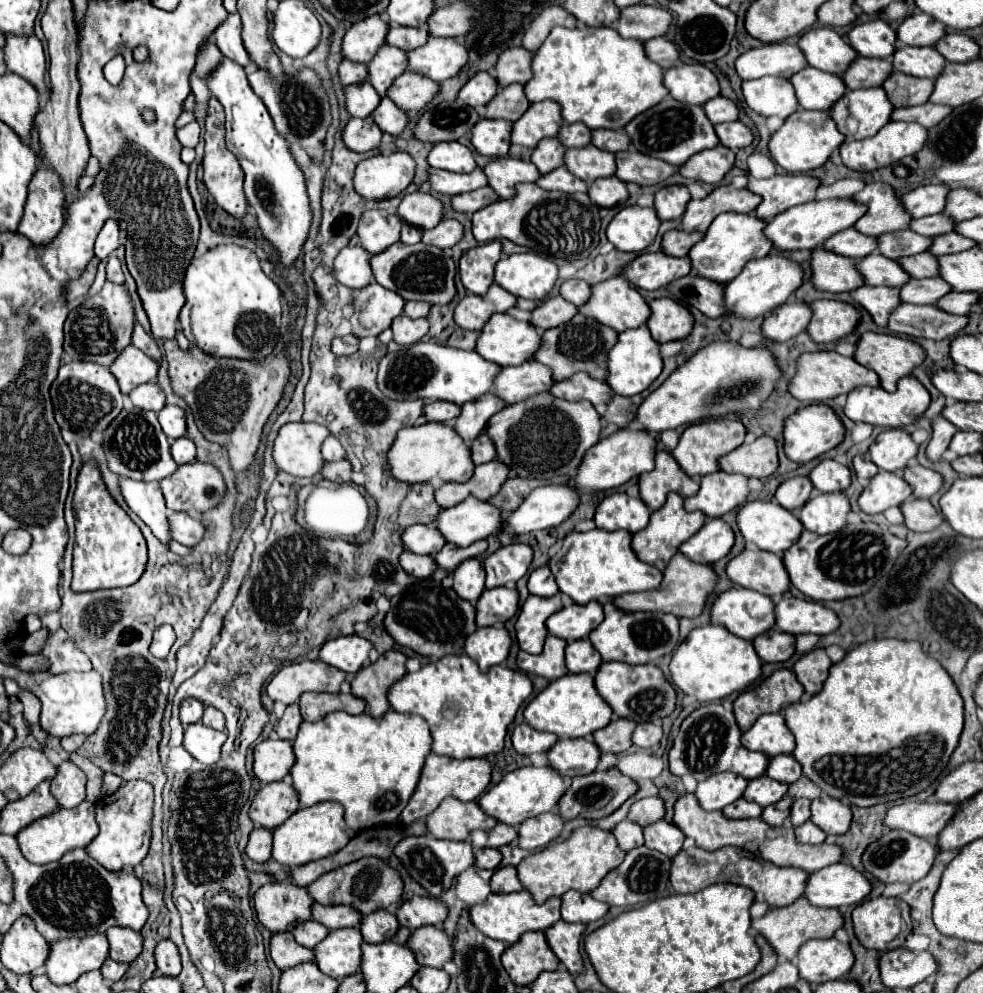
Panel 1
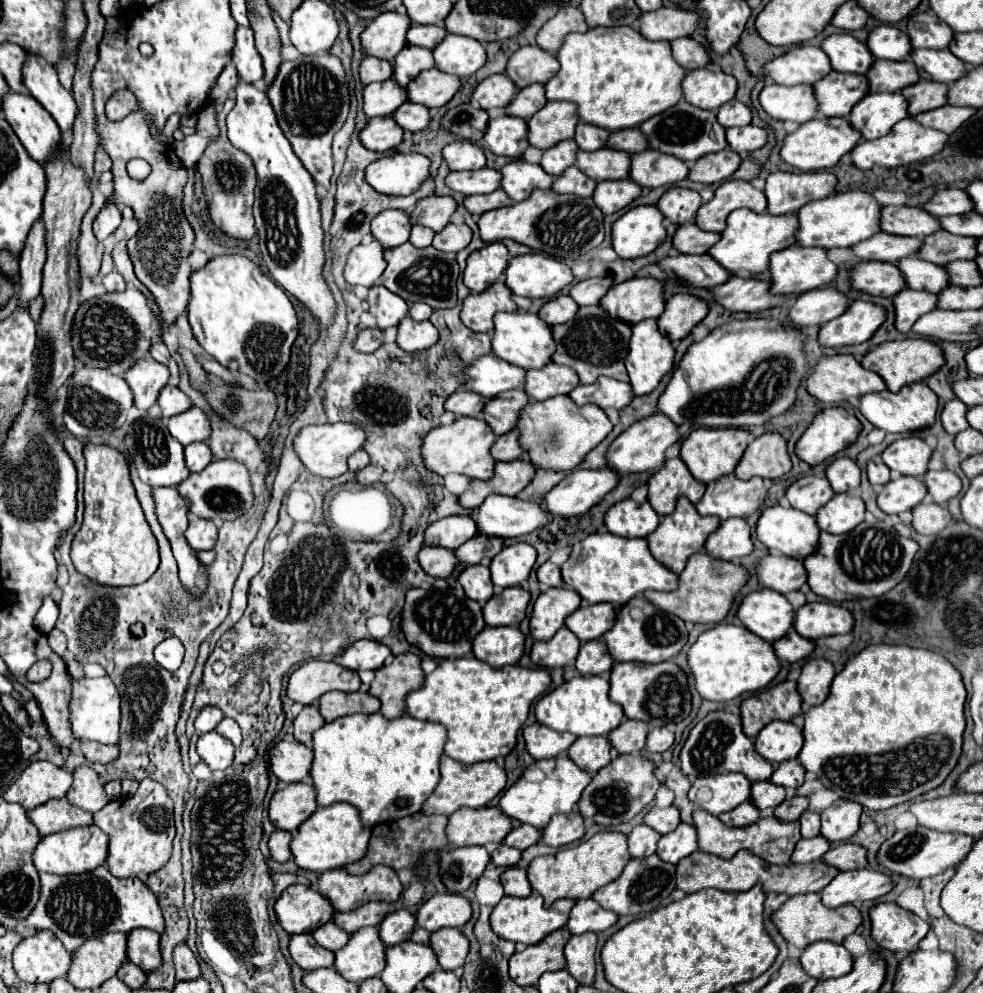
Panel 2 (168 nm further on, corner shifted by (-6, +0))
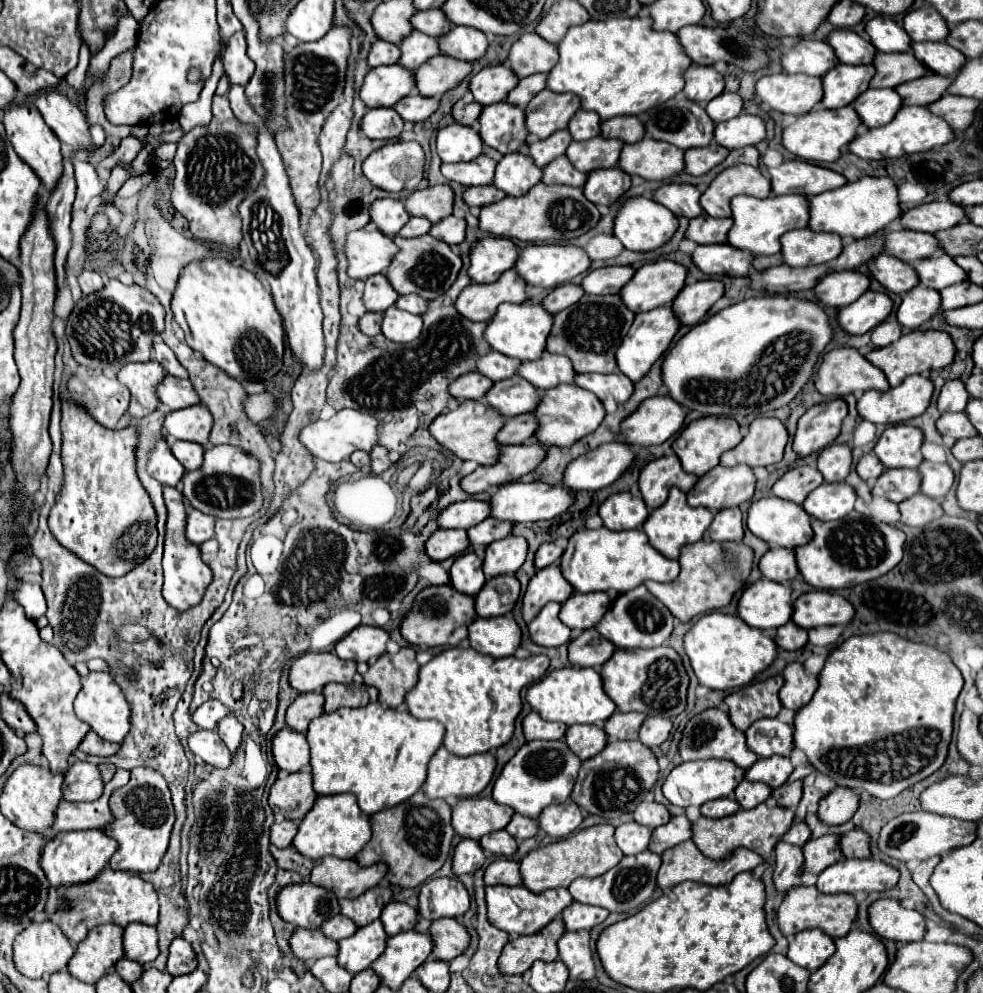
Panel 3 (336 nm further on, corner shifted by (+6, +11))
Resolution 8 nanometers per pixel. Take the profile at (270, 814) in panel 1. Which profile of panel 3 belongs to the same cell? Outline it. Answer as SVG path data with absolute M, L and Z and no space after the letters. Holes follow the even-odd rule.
M308 771L278 777L270 787L268 803L276 811L292 811L292 821L300 821L314 805L316 791L312 789L312 775Z

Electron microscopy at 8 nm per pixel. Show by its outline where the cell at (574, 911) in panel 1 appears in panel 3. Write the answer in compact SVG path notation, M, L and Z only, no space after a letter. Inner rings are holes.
M578 901L568 905L568 909L564 909L564 913L562 913L562 921L568 931L578 931L578 929L588 931L594 925L602 923L606 917L608 917L606 909L600 909L594 905L580 905Z

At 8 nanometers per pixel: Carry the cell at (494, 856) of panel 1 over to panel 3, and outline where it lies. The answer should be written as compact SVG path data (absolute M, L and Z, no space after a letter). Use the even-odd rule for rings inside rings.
M504 829L496 831L496 833L488 833L480 839L480 845L484 851L490 851L494 855L504 855L504 857L512 857L518 843L514 837L510 837Z

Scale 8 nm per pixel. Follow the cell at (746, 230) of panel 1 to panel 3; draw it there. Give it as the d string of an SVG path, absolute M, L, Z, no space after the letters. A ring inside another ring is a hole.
M748 195L732 197L732 229L728 231L726 243L750 251L752 255L776 255L780 251L780 235L792 229L802 229L808 225L808 201L806 197L798 195L784 195L784 197L766 197L754 199Z

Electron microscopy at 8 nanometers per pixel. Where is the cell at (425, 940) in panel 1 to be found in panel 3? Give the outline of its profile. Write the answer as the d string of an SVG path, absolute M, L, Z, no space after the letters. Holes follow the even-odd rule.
M436 919L430 925L430 937L434 941L432 955L440 961L450 961L456 955L462 955L468 947L470 935L462 923L456 919Z

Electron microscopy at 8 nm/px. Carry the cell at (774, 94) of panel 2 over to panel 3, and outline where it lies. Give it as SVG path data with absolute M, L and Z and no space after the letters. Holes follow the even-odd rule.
M764 75L756 83L756 97L774 111L804 115L820 103L822 81L810 75Z

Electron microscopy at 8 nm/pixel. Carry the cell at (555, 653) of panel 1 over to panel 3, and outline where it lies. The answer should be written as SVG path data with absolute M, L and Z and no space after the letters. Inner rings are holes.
M548 603L540 615L528 625L530 639L542 647L560 647L570 641L570 627L566 627L560 619L560 603Z

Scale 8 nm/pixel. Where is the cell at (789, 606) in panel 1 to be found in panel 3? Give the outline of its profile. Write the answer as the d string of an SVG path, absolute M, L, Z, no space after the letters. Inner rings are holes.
M810 591L794 601L792 621L802 629L822 625L846 625L854 617L854 607L836 593Z

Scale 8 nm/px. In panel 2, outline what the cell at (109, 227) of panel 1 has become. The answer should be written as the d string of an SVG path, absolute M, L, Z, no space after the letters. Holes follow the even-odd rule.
M108 198L108 200L104 202L104 206L100 208L96 220L94 220L94 236L102 242L104 238L108 238L108 236L118 228L120 220L122 220L120 210L116 208L114 200Z

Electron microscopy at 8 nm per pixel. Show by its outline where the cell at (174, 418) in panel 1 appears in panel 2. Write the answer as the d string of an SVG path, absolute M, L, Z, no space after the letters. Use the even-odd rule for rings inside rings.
M190 408L190 412L172 416L168 420L168 430L182 446L188 446L192 442L208 442L212 434L210 420L200 408Z

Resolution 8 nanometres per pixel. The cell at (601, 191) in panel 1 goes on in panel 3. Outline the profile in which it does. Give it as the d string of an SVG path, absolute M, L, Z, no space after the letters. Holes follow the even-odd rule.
M618 167L596 169L588 175L584 195L596 205L612 205L630 189L630 175Z

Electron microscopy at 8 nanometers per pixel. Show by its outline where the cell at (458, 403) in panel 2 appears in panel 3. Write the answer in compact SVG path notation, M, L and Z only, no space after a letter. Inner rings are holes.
M472 371L472 373L460 375L456 381L452 381L448 391L454 399L482 399L492 385L494 383L488 377L484 377L478 371Z

